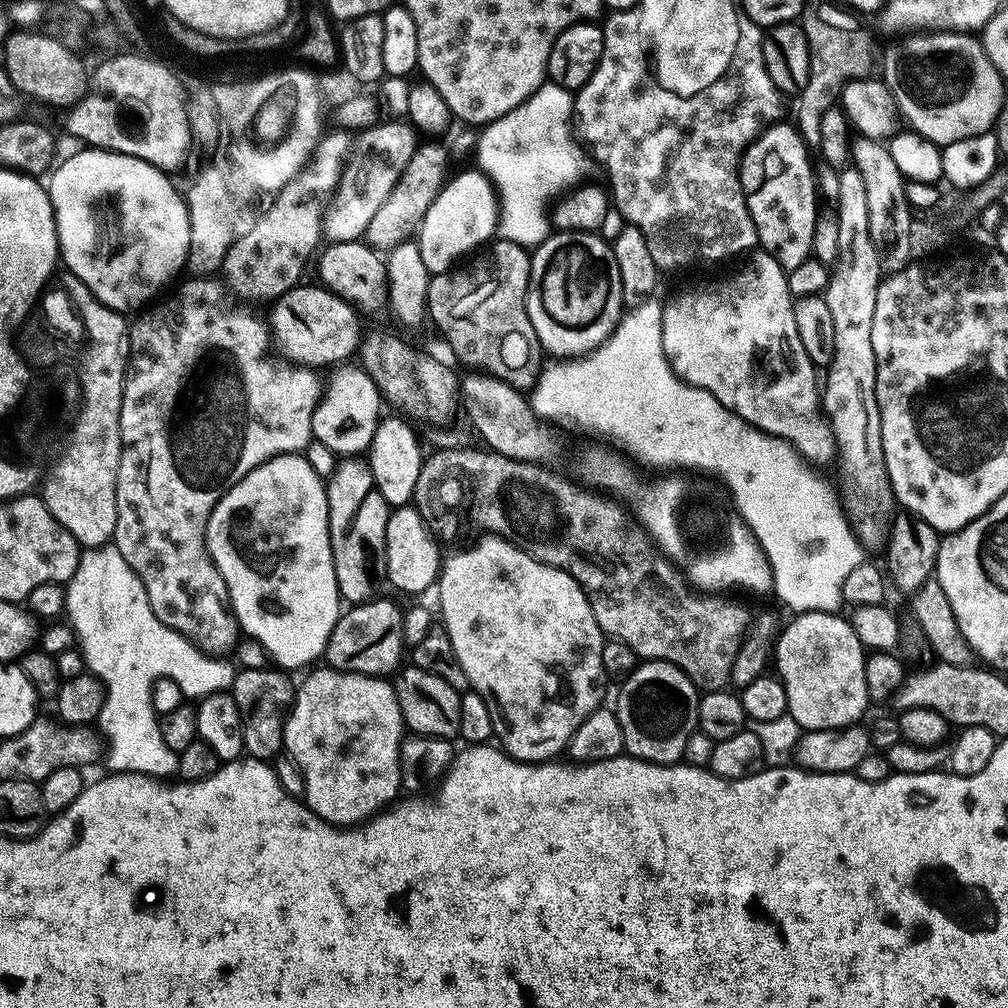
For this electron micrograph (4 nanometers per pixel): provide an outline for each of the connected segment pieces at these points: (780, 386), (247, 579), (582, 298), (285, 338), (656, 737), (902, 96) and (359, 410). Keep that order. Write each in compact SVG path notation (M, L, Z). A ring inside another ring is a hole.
M757 251L752 258L741 272L705 288L680 292L669 304L663 305L664 353L681 380L714 394L726 410L738 414L747 424L761 428L780 440L787 440L809 465L828 464L838 456L836 436L822 411L822 388L818 376L816 380L817 365L806 354L802 338L798 338L788 273L769 252Z
M287 452L285 456L275 456L264 464L257 465L254 470L250 470L214 506L214 510L208 519L208 528L204 531L204 541L208 543L208 553L214 562L214 566L218 566L218 574L222 574L222 582L226 582L228 602L232 613L236 616L236 623L239 624L241 633L245 637L260 643L265 650L267 659L277 669L289 670L288 668L304 667L304 669L307 669L313 662L319 661L323 657L324 647L328 645L330 634L340 617L342 597L338 590L338 578L334 574L334 558L332 557L332 547L330 546L328 489L322 477L314 474L314 466L310 466L307 455Z
M558 230L558 238L550 234L550 242L535 245L530 256L528 292L538 292L542 312L566 330L588 330L590 324L619 324L626 311L622 278L614 258L611 243L602 246L598 234L588 238L588 232Z
M323 286L304 287L291 288L274 304L276 306L272 312L272 320L270 319L270 330L275 341L277 338L284 349L283 355L304 366L336 366L347 361L344 359L361 347L362 331L360 332L360 320L356 317L357 309Z
M645 660L637 663L636 669L629 676L623 677L621 684L624 685L621 686L620 693L616 696L614 711L622 726L624 752L651 764L677 763L683 757L690 734L698 730L698 706L701 693L696 685L685 672L678 670L678 666L665 660Z
M912 30L901 36L904 37L897 44L890 45L884 52L884 73L882 73L882 79L896 103L897 113L902 117L903 123L905 120L908 123L905 125L911 131L919 134L923 140L929 140L941 146L949 144L950 142L962 142L962 138L976 136L979 132L993 131L998 114L1002 110L1002 98L1006 94L1006 88L1004 88L1006 80L1005 77L1001 76L1000 71L996 69L994 62L990 62L983 43L977 37L975 40L975 35L966 32L953 32L951 30Z
M340 366L335 369L336 374L332 378L332 382L327 383L326 389L323 391L319 404L312 415L312 434L315 440L322 442L322 446L330 446L330 450L336 453L340 458L352 458L357 454L367 453L368 447L372 444L374 438L374 430L380 425L382 419L382 411L380 412L380 400L382 401L382 393L377 383L369 376L363 367L344 368L348 366Z

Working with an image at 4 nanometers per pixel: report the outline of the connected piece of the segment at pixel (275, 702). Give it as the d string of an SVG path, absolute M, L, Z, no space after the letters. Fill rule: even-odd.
M272 666L260 669L240 668L230 681L230 695L238 706L242 722L244 752L255 760L275 761L284 747L284 718L292 703L294 684L283 671Z

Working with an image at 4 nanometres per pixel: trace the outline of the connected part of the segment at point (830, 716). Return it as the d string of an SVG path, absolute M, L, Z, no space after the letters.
M801 612L793 615L792 621L781 627L774 645L775 675L784 684L787 715L798 722L801 730L813 732L827 728L844 728L847 724L863 721L864 711L870 707L866 690L866 649L854 634L851 619L834 612Z

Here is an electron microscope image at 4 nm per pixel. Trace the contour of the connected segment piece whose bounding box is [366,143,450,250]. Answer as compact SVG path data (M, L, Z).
M421 143L410 158L406 170L402 170L394 190L390 190L386 202L378 206L378 214L370 218L370 226L366 233L367 243L377 250L391 250L407 241L419 229L426 210L444 187L446 177L449 175L448 162L450 163L449 149L443 143L442 145Z

